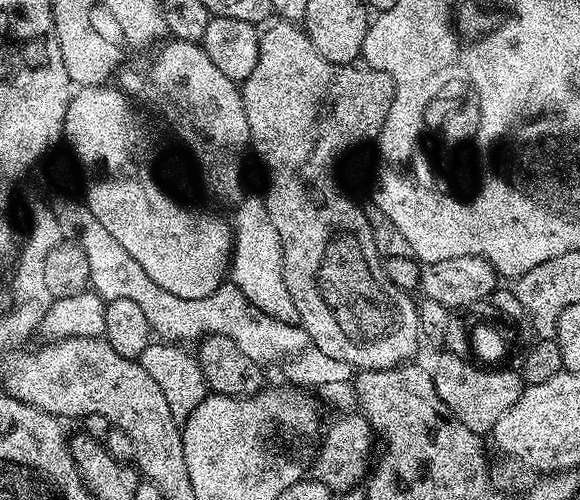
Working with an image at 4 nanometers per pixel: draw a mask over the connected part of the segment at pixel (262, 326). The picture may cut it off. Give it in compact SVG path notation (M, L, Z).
M231 282L222 284L219 291L206 298L194 300L178 298L161 288L156 288L155 294L155 304L160 308L160 316L156 316L153 333L165 332L165 337L175 338L180 342L196 342L201 336L211 334L225 336L238 346L238 350L242 350L246 358L257 362L276 360L279 356L296 358L301 352L312 347L312 339L303 328L294 324L283 324L270 318L270 314L262 314L262 310L251 304L242 294L242 290L238 290L238 286Z

